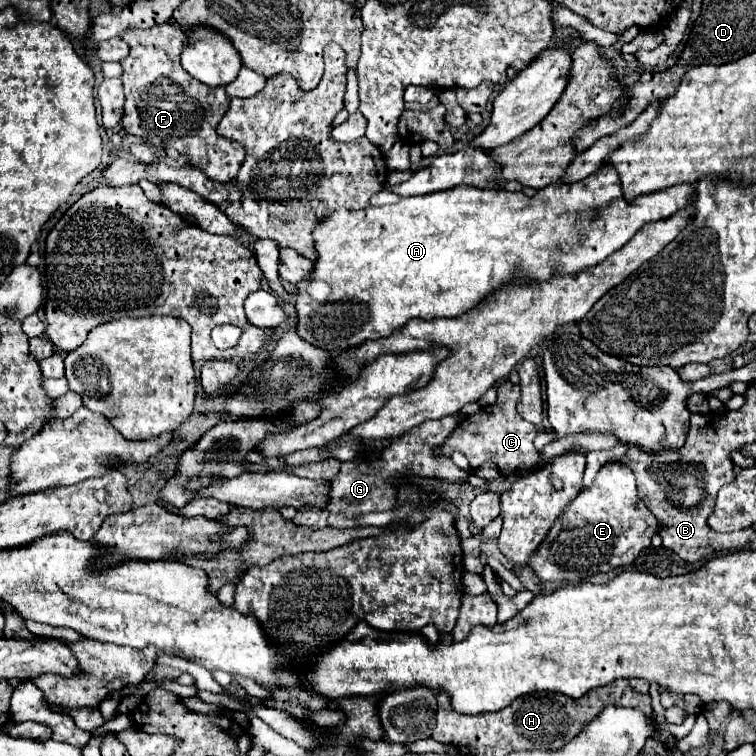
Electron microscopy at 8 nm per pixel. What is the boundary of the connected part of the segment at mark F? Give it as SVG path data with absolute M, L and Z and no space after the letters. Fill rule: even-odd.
M162 23L152 29L128 29L120 35L128 43L130 55L120 61L124 83L124 117L126 133L154 147L174 147L192 159L192 167L204 171L210 179L228 183L242 167L246 152L236 141L216 135L216 125L230 105L230 97L222 87L208 89L194 77L188 77L180 65L180 49L184 49L184 33L180 27Z

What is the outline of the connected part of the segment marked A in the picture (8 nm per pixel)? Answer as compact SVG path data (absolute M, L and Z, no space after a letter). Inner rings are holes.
M602 165L594 175L578 183L554 183L540 189L534 197L506 189L460 185L422 197L406 197L394 205L368 207L362 211L338 209L318 221L312 231L318 261L314 261L312 275L296 285L296 333L320 349L342 351L358 347L364 341L388 337L410 319L460 317L506 283L546 281L554 271L576 273L598 265L618 251L642 223L660 221L684 209L692 191L692 185L676 185L636 197L628 203L622 197L618 173Z

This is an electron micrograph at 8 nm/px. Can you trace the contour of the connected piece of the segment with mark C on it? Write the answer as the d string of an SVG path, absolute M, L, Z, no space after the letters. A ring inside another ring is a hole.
M504 381L498 387L498 399L492 405L482 407L476 415L470 415L470 419L464 419L458 425L458 429L446 439L442 451L446 455L450 455L452 451L462 451L470 459L472 467L478 467L484 461L492 459L498 463L498 467L506 479L516 479L516 477L522 477L528 471L536 469L538 463L544 461L544 457L532 445L532 441L540 433L540 429L520 417L520 413L516 411L518 401L520 401L520 385Z

